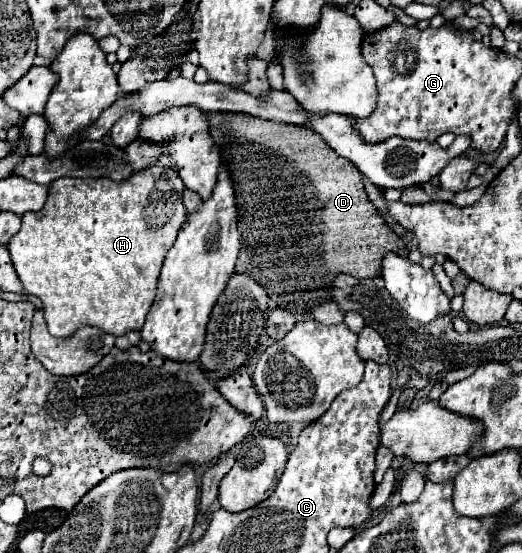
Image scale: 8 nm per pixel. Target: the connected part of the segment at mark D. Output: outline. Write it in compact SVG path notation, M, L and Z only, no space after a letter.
M213 112L205 114L209 134L219 144L223 166L231 172L231 140L233 136L233 188L237 200L237 218L241 232L241 252L235 272L257 276L269 298L289 312L301 312L329 300L329 286L337 272L351 274L353 278L373 278L381 272L381 258L387 252L399 252L397 234L385 224L369 202L363 176L357 166L343 156L337 156L325 140L311 132L285 122L267 122L249 114Z

